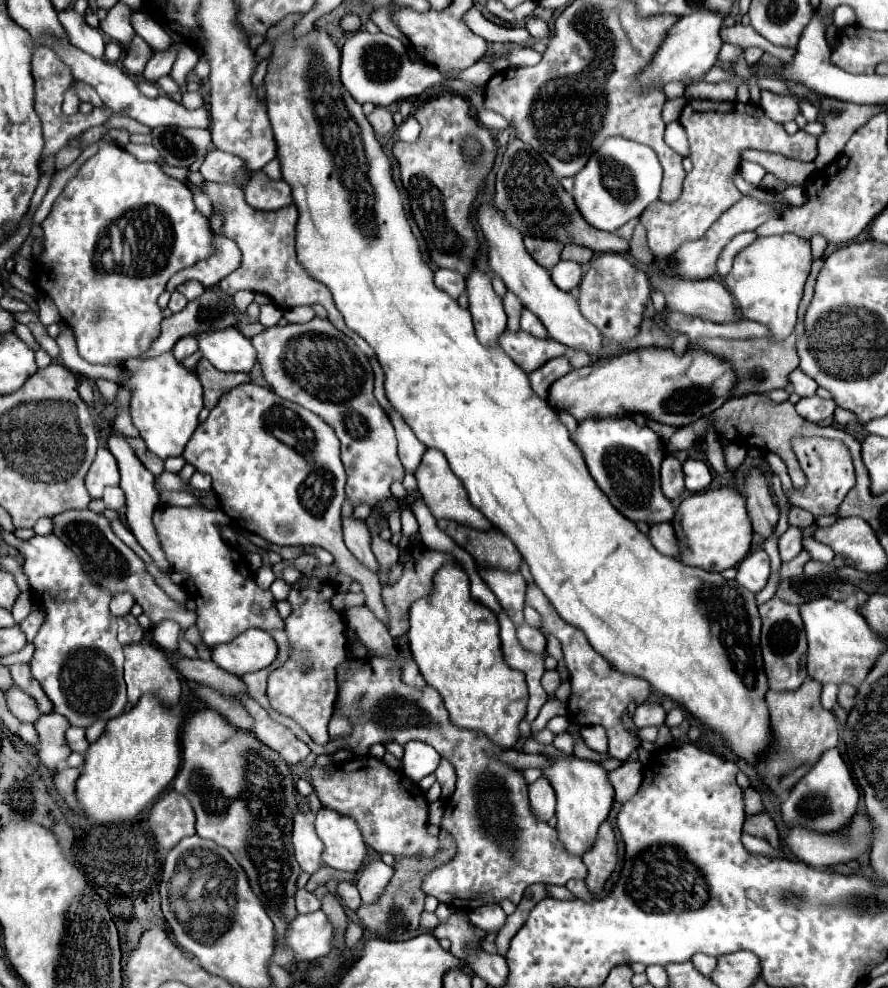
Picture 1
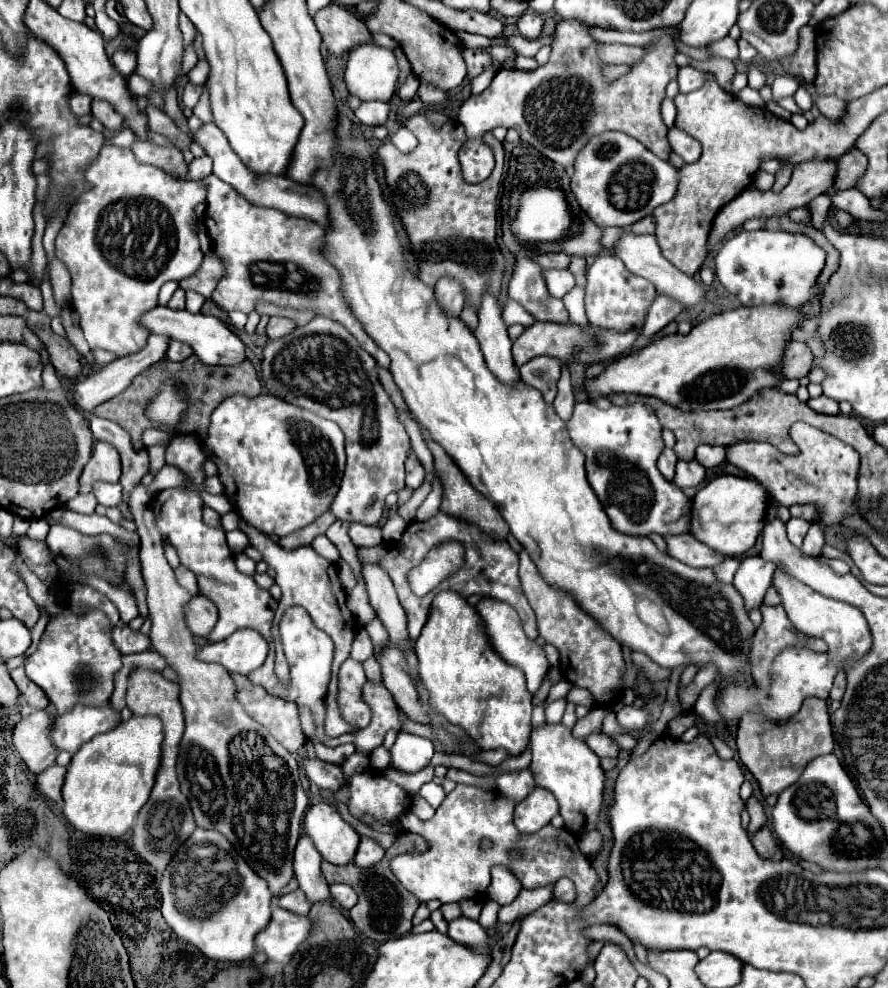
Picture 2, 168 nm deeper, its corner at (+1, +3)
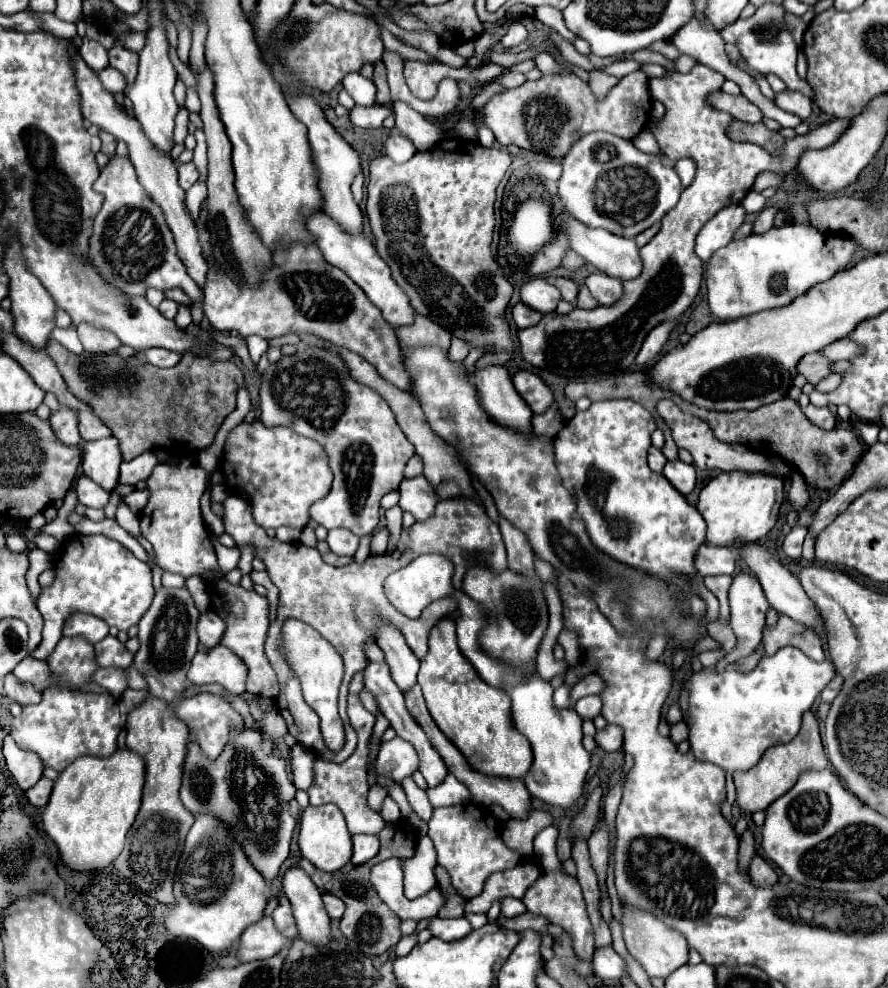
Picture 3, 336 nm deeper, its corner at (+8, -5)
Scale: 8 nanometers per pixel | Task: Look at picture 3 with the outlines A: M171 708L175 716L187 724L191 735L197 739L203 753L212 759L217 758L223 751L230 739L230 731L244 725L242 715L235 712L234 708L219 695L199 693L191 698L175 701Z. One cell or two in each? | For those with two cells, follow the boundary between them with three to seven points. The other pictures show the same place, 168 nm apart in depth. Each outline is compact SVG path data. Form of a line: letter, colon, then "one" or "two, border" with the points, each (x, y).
A: one

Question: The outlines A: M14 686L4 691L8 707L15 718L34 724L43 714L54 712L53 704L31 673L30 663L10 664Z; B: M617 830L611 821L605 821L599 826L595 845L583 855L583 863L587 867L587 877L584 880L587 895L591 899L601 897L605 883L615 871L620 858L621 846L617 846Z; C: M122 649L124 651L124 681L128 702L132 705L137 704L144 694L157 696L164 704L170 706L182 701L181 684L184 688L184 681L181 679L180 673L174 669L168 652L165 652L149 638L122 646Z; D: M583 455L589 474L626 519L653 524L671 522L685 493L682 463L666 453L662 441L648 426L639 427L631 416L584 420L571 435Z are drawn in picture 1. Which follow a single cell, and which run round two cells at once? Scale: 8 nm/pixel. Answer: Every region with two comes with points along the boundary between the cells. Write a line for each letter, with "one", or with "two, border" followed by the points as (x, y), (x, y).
A: two, border (14, 686), (16, 685), (26, 692), (43, 713)
B: one
C: one
D: two, border (666, 453), (659, 466), (659, 486), (662, 494), (675, 507)

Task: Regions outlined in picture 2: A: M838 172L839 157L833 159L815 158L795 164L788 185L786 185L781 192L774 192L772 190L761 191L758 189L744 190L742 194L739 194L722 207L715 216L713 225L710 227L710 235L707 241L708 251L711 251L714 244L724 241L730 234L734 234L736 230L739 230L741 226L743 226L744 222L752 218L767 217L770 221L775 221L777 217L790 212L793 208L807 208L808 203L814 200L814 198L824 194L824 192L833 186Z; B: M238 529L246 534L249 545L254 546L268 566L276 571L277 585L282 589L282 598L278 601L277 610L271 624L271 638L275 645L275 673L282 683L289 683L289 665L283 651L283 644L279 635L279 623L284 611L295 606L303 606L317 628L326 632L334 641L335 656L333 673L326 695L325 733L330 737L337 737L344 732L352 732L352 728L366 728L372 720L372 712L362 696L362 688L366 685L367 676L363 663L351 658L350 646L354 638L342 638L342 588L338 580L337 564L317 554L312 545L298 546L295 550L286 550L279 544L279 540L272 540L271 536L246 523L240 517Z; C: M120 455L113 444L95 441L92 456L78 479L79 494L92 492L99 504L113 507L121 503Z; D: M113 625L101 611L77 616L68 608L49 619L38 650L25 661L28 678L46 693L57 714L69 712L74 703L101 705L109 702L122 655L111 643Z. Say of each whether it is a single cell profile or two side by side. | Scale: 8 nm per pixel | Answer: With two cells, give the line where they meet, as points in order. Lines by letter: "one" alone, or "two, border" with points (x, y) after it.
A: one
B: two, border (350, 657), (340, 666), (337, 673), (337, 698), (341, 715), (355, 726)
C: two, border (118, 483), (99, 480), (92, 486), (92, 491)
D: one

